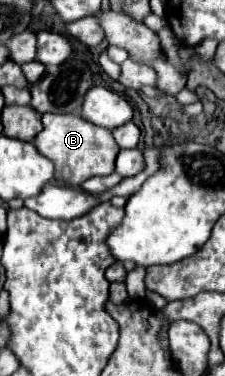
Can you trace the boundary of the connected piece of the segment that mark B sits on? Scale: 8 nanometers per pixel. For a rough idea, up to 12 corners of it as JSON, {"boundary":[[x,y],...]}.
{"boundary":[[43,114],[35,146],[75,188],[111,174],[111,130],[79,114]]}

